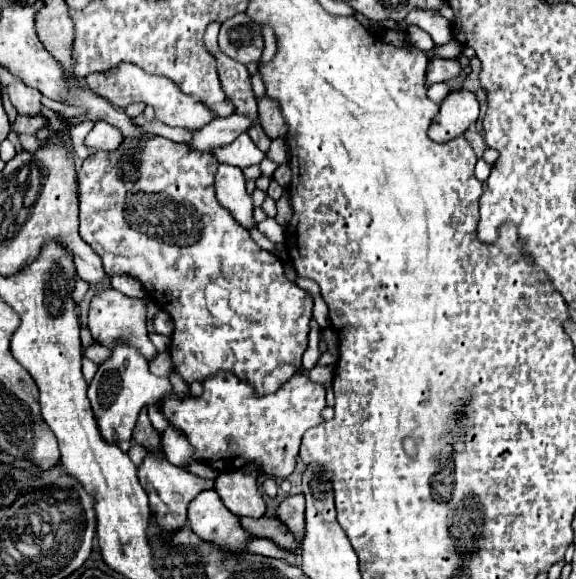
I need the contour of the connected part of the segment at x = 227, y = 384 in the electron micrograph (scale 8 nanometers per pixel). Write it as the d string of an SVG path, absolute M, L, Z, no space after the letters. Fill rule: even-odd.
M299 369L291 381L287 381L283 387L279 387L273 395L255 395L255 389L247 385L245 381L239 381L235 373L215 373L203 381L203 393L201 397L193 395L177 395L171 393L171 397L163 397L163 401L157 401L159 411L165 415L171 427L179 429L187 441L193 447L193 459L209 465L211 469L225 473L225 471L239 471L245 463L259 463L265 475L269 477L289 477L295 469L301 437L307 429L323 423L321 411L325 407L325 389L319 383L309 381L309 373L305 369Z

